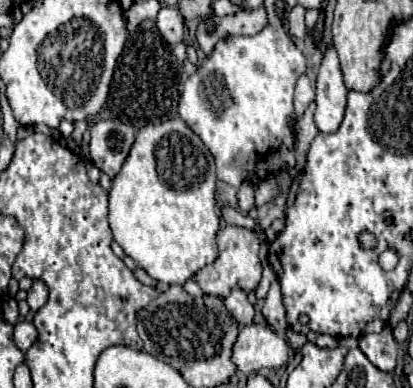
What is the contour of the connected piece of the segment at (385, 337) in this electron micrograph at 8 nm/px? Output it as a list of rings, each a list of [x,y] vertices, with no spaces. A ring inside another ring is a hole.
[[[384,328],[380,334],[366,334],[360,338],[360,350],[364,356],[380,370],[392,372],[396,368],[396,340],[390,328]]]

